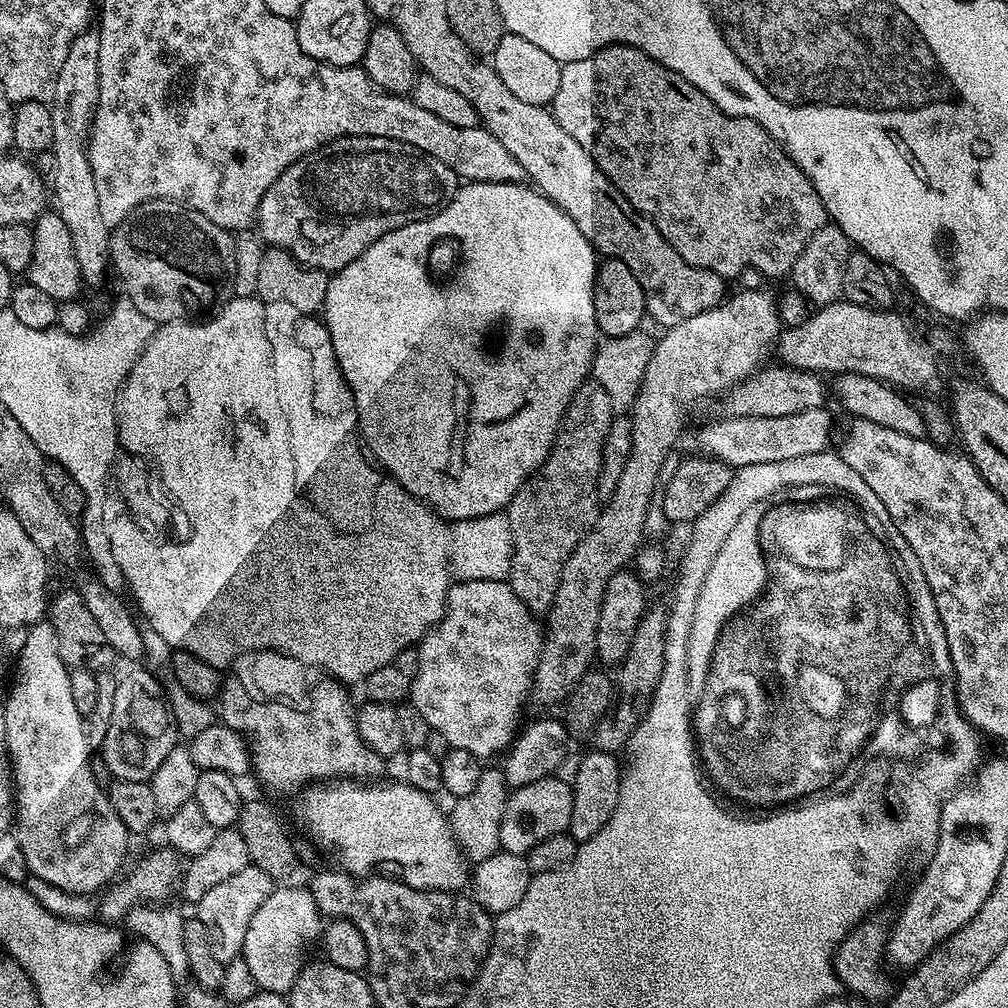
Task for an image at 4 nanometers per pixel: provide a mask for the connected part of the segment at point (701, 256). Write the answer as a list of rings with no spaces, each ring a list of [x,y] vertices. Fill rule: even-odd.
[[[614,44],[611,48],[603,48],[590,54],[590,58],[578,58],[563,65],[558,78],[558,94],[550,97],[550,111],[558,126],[562,126],[562,130],[566,130],[566,134],[570,134],[570,138],[574,138],[574,142],[578,142],[578,146],[582,146],[582,150],[586,150],[586,154],[594,158],[602,174],[606,174],[606,178],[614,182],[614,186],[642,215],[653,220],[662,238],[666,238],[666,242],[670,242],[670,246],[674,246],[674,250],[678,250],[678,254],[682,254],[682,258],[686,258],[686,262],[696,268],[710,270],[725,278],[739,278],[742,270],[747,268],[758,270],[765,278],[787,277],[814,232],[828,220],[828,212],[824,209],[822,198],[818,198],[818,190],[814,190],[810,178],[802,174],[799,166],[784,153],[779,142],[761,124],[750,118],[731,116],[718,110],[718,106],[714,106],[714,102],[710,102],[710,98],[706,98],[706,94],[702,94],[698,86],[686,82],[682,74],[674,74],[674,70],[654,62],[654,58],[637,48],[629,48],[627,44]]]

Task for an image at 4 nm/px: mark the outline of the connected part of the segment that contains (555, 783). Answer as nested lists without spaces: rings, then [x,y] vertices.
[[[547,776],[545,780],[530,782],[530,786],[517,788],[509,795],[506,802],[506,810],[502,814],[500,847],[503,851],[515,856],[527,857],[531,848],[536,848],[539,844],[544,844],[547,840],[554,839],[559,832],[564,834],[569,831],[571,826],[572,785],[567,779],[566,781],[560,779],[556,776]]]

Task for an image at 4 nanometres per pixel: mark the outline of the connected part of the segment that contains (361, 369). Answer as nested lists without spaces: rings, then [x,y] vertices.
[[[468,182],[463,186],[457,187],[456,193],[451,200],[444,205],[440,211],[428,216],[425,220],[410,222],[406,226],[398,226],[398,230],[390,230],[390,234],[382,234],[378,242],[374,242],[350,266],[346,266],[340,272],[335,273],[329,279],[328,289],[326,290],[326,302],[322,309],[322,322],[328,327],[328,333],[334,346],[334,354],[340,363],[340,369],[344,375],[344,384],[354,394],[356,403],[356,413],[360,419],[360,434],[371,459],[388,475],[397,480],[410,495],[416,497],[421,503],[428,505],[437,516],[441,516],[445,522],[455,522],[458,520],[469,520],[478,518],[486,514],[504,512],[509,502],[518,494],[518,490],[523,484],[539,472],[544,464],[544,459],[550,454],[552,444],[556,441],[556,434],[560,431],[560,423],[564,421],[566,410],[574,398],[574,394],[589,379],[592,370],[592,360],[595,358],[598,341],[602,333],[596,321],[596,311],[594,310],[594,294],[596,293],[596,270],[598,267],[598,253],[593,248],[592,243],[578,230],[574,224],[574,218],[570,218],[554,202],[550,202],[541,192],[536,191],[535,187],[527,183],[507,184],[506,182]]]

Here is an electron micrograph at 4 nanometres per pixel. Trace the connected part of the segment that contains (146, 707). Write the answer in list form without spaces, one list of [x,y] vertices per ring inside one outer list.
[[[151,671],[148,672],[128,672],[118,680],[114,714],[110,714],[110,730],[106,730],[102,749],[105,765],[118,780],[151,781],[154,770],[162,766],[166,754],[178,747],[178,729],[172,717],[172,706],[162,684],[151,676]]]

